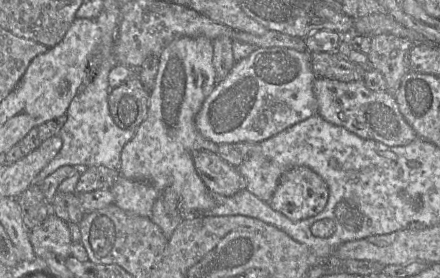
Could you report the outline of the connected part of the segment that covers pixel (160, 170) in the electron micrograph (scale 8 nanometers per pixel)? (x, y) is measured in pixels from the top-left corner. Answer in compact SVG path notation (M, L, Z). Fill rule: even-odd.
M204 36L180 37L162 51L159 60L155 84L150 93L147 116L136 129L133 139L122 150L120 175L152 184L161 191L161 197L164 189L172 188L179 197L179 211L185 216L194 216L209 211L216 204L213 193L198 175L193 161L193 154L196 151L209 150L216 153L218 146L204 138L195 125L197 113L217 83L213 64L213 41Z

